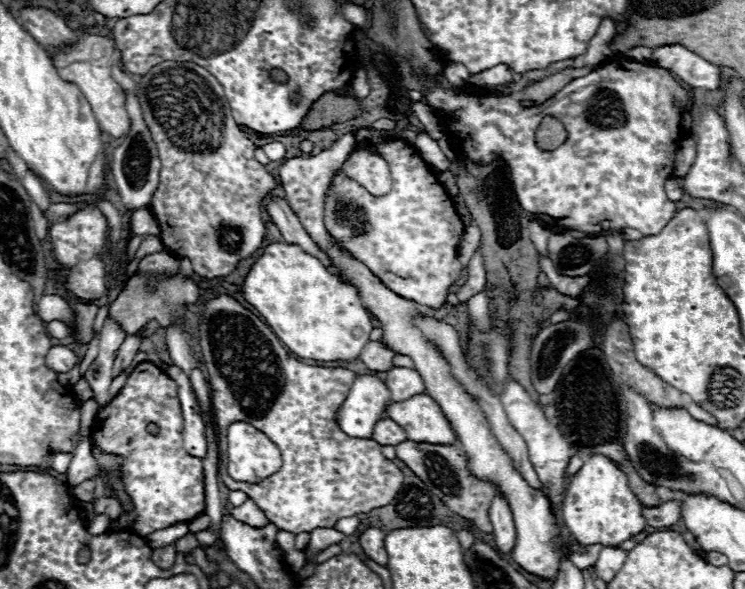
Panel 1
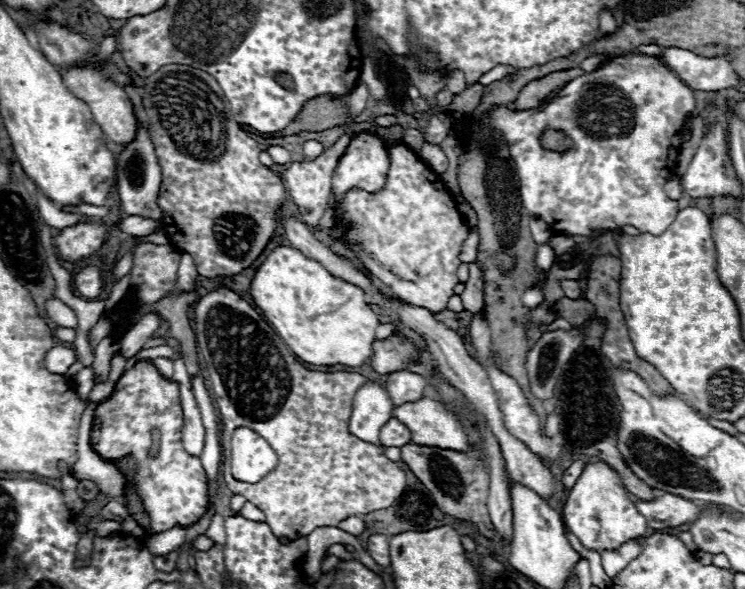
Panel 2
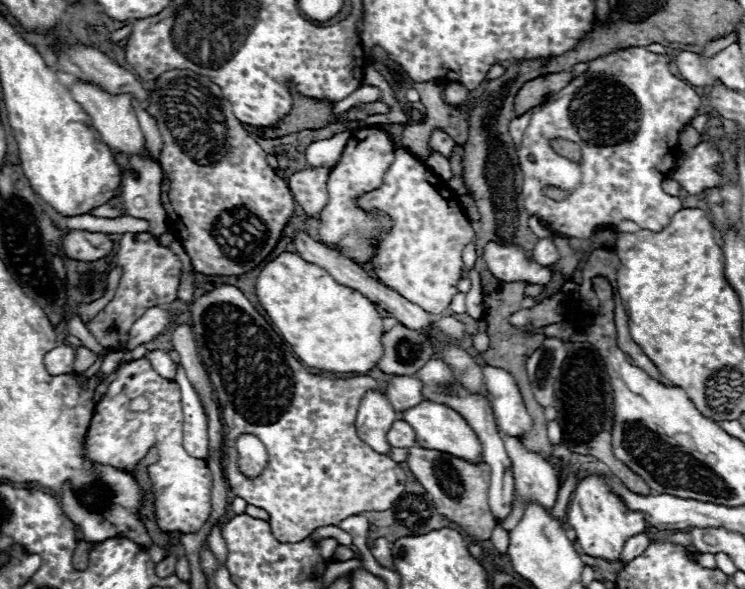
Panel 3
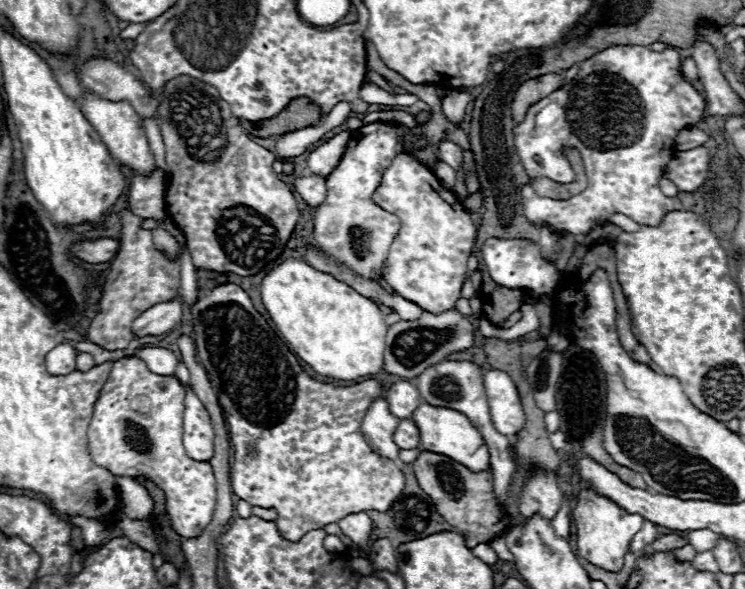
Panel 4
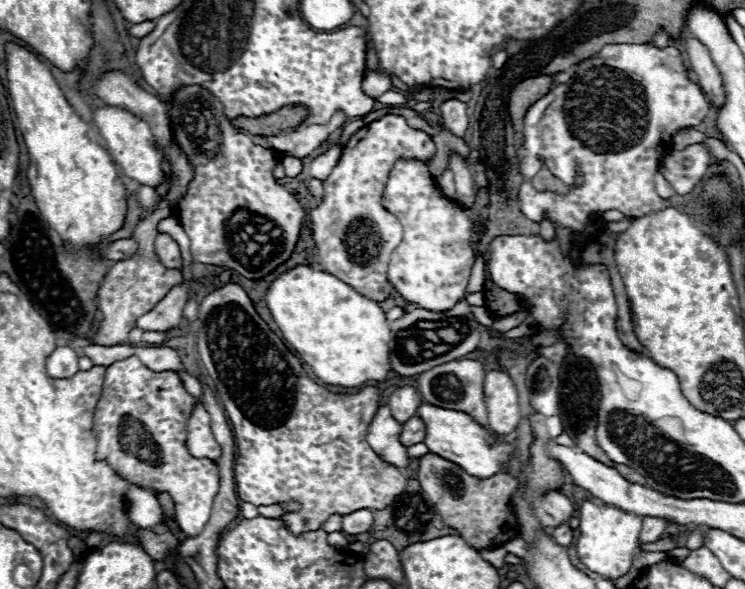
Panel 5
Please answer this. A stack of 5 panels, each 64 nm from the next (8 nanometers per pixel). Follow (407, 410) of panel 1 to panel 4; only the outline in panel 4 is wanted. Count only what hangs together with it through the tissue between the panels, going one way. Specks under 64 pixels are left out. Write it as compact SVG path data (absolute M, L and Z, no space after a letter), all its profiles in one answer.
M424 402L412 412L412 420L418 426L420 446L424 450L450 456L452 460L458 460L460 464L466 464L466 468L470 468L472 472L490 468L490 462L488 462L490 454L486 452L486 444L482 444L482 436L478 436L478 430L460 412L454 412L450 408L438 408L438 406L432 406L432 404Z

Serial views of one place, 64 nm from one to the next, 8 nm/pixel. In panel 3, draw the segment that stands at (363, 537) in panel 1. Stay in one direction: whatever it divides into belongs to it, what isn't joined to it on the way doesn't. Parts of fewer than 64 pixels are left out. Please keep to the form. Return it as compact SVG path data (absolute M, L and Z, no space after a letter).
M376 538L372 544L372 554L378 560L380 566L384 568L394 568L392 564L392 550L390 550L390 542L386 538Z

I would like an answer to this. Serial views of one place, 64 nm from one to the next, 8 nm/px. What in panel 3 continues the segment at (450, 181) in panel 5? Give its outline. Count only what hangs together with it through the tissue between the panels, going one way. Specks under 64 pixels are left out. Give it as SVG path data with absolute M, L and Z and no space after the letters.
M430 152L430 156L424 160L424 164L426 164L428 168L432 168L432 172L436 172L442 180L448 180L448 178L452 176L448 158L444 158L444 156L438 154L438 152Z

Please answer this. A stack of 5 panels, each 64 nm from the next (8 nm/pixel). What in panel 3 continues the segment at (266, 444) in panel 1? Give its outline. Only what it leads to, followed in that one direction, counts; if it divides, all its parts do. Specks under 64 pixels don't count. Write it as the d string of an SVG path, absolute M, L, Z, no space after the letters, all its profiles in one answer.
M240 434L236 438L236 452L238 452L238 470L248 478L260 476L262 470L268 466L268 450L252 434Z

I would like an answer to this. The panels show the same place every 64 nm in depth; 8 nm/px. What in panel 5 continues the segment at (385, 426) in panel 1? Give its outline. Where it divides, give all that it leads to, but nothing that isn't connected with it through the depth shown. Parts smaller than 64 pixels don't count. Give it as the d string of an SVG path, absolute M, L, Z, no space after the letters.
M412 416L408 422L402 424L402 432L400 432L400 442L402 442L402 446L410 448L410 446L422 442L424 436L426 436L424 424L422 424L422 420L420 420L418 416Z

